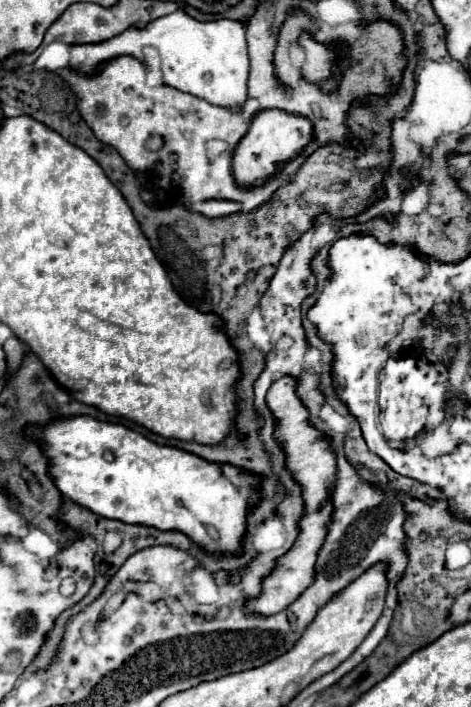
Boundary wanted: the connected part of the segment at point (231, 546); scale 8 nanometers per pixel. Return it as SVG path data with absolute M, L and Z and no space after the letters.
M88 415L62 417L62 421L50 421L42 433L34 433L34 429L26 429L26 433L30 433L30 437L42 437L42 441L46 441L50 477L54 477L54 485L58 485L62 497L74 501L76 505L86 507L100 517L118 519L122 523L148 525L164 531L182 531L194 543L206 547L210 553L242 553L240 539L246 531L246 509L258 503L256 475L248 475L232 465L208 463L198 455L176 447L160 447L148 441L144 435L126 429L124 425L96 421Z

